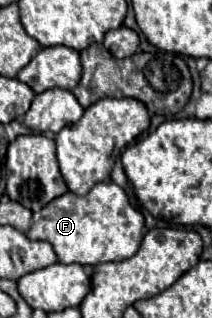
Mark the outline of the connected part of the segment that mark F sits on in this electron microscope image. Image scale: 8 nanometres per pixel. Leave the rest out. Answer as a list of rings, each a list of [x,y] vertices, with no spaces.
[[[99,182],[85,196],[67,192],[49,202],[41,210],[41,218],[29,228],[27,238],[49,242],[61,264],[121,262],[131,258],[143,240],[143,216],[115,182]]]

